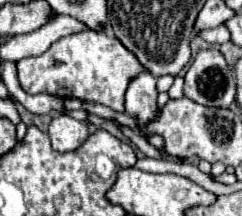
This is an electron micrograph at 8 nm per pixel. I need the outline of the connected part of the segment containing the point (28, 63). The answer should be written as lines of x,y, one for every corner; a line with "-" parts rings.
83,30
71,36
65,36
53,46
35,58
23,58
17,62
19,82
27,94
53,94
59,98
81,98
89,102
99,102
109,106
111,110
123,112
123,96
129,80
143,72
145,68
137,62
137,58
121,46
115,36
107,36
105,32

